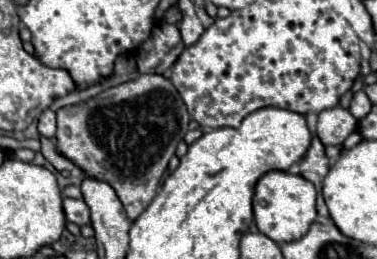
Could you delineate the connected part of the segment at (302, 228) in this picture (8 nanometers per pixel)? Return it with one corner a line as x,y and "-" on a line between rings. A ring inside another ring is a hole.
269,171
263,175
255,187
253,197
255,223
263,235
275,243
289,243
301,239
317,217
315,209
315,187
301,175
291,175
285,171

